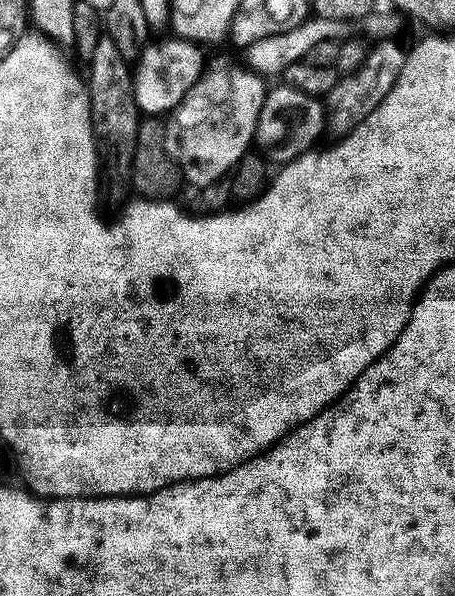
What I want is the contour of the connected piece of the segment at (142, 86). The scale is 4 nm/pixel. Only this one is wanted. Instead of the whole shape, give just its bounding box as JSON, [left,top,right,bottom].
[134,38,206,114]

